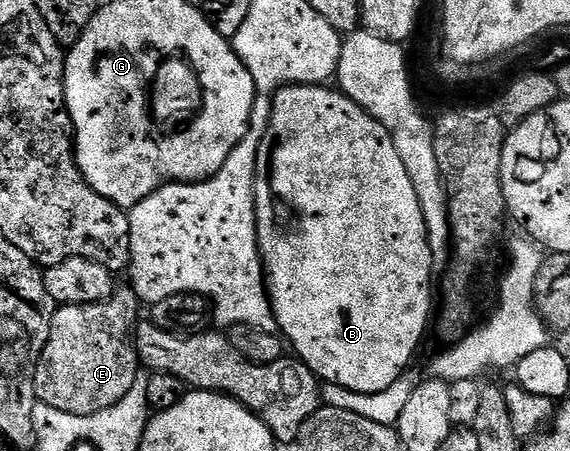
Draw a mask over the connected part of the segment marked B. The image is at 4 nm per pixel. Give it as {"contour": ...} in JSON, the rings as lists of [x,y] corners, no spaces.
{"contour":[[[289,84],[287,88],[281,88],[270,101],[270,127],[267,128],[264,138],[260,142],[260,150],[256,158],[256,174],[255,174],[255,202],[256,202],[256,230],[258,231],[258,249],[262,255],[262,266],[266,274],[266,290],[270,294],[270,304],[272,310],[276,314],[276,322],[278,323],[278,331],[287,341],[294,343],[293,355],[302,363],[307,364],[314,371],[319,381],[335,384],[336,386],[344,386],[344,390],[352,390],[360,394],[376,394],[388,390],[388,386],[392,386],[392,382],[396,382],[407,371],[406,368],[410,364],[410,359],[414,356],[414,351],[418,348],[418,343],[422,340],[422,335],[426,332],[426,323],[431,323],[432,312],[430,316],[430,275],[436,271],[434,263],[434,255],[428,246],[428,238],[426,237],[426,223],[424,222],[424,214],[420,210],[420,198],[416,198],[416,189],[412,186],[412,178],[408,178],[408,170],[404,170],[404,162],[400,162],[400,154],[396,154],[396,146],[392,142],[392,138],[388,134],[388,130],[384,130],[384,126],[380,126],[380,122],[376,122],[376,118],[372,118],[372,114],[365,112],[356,102],[352,102],[352,98],[348,98],[337,87],[323,86],[320,84]]]}

